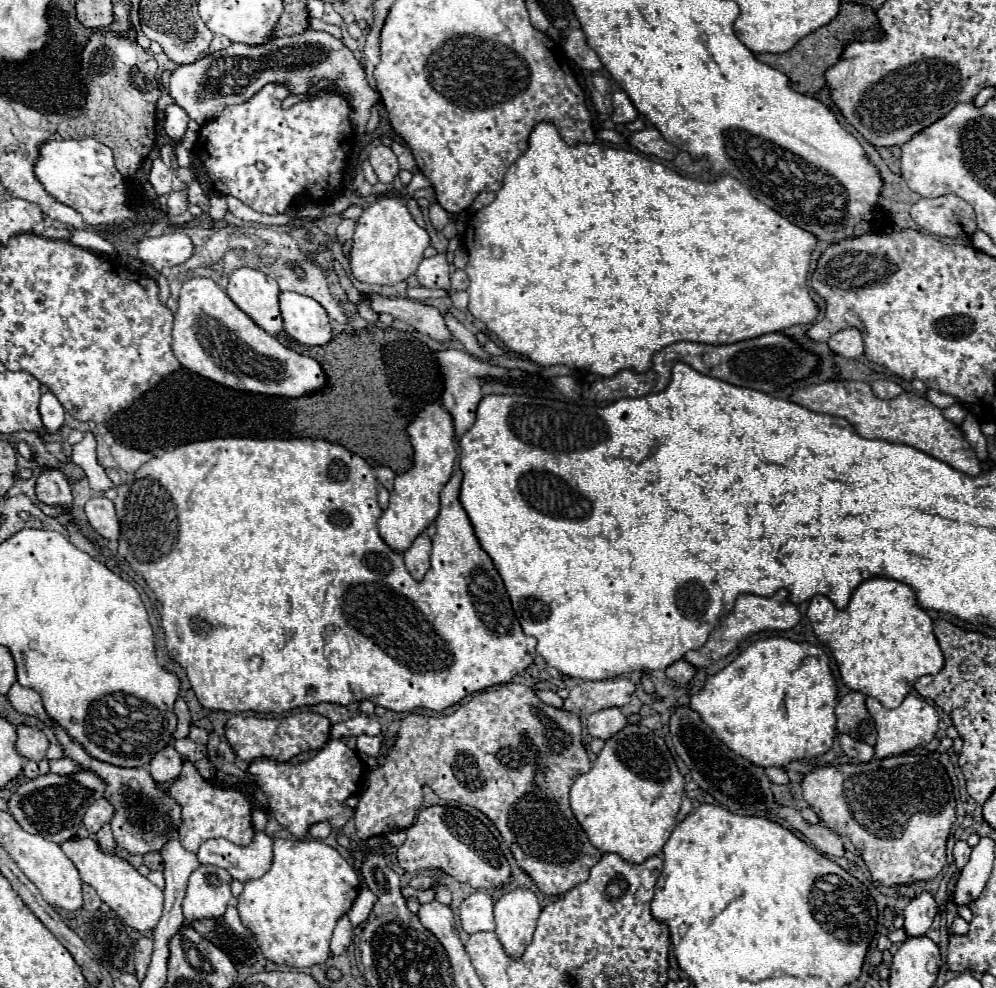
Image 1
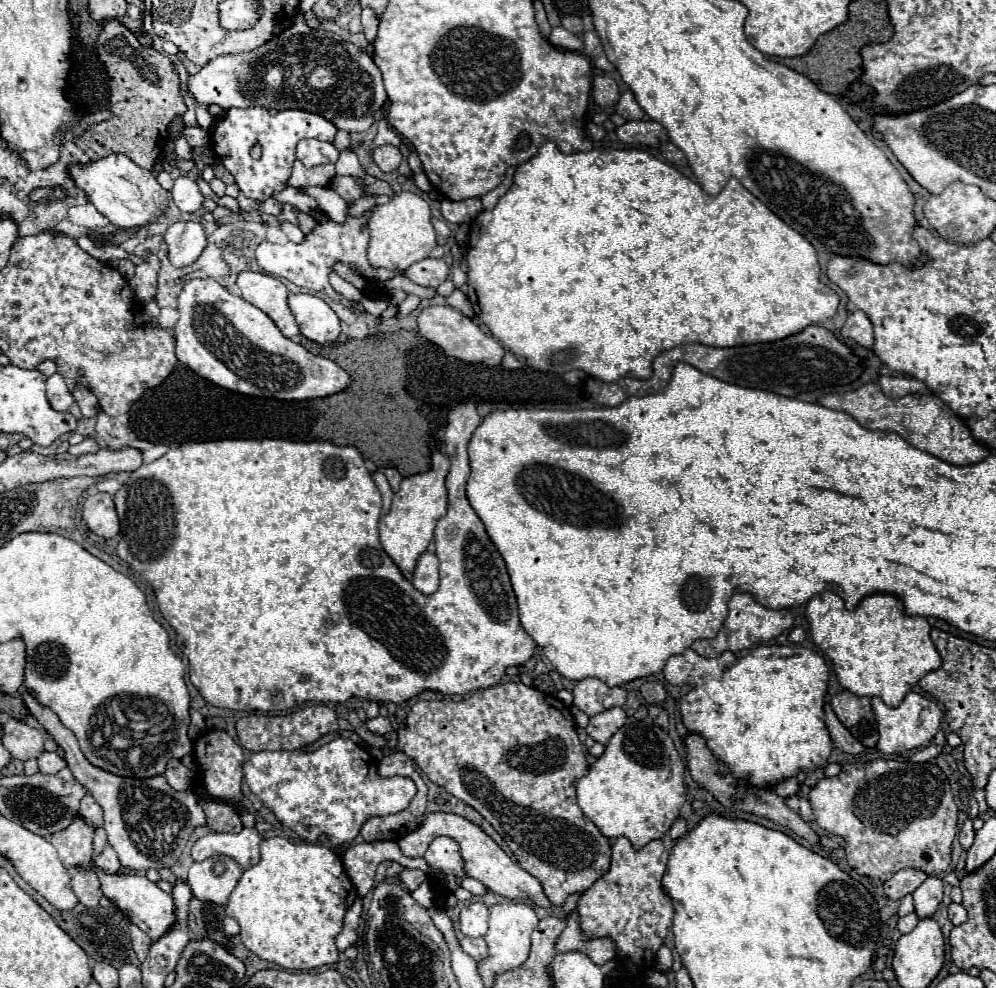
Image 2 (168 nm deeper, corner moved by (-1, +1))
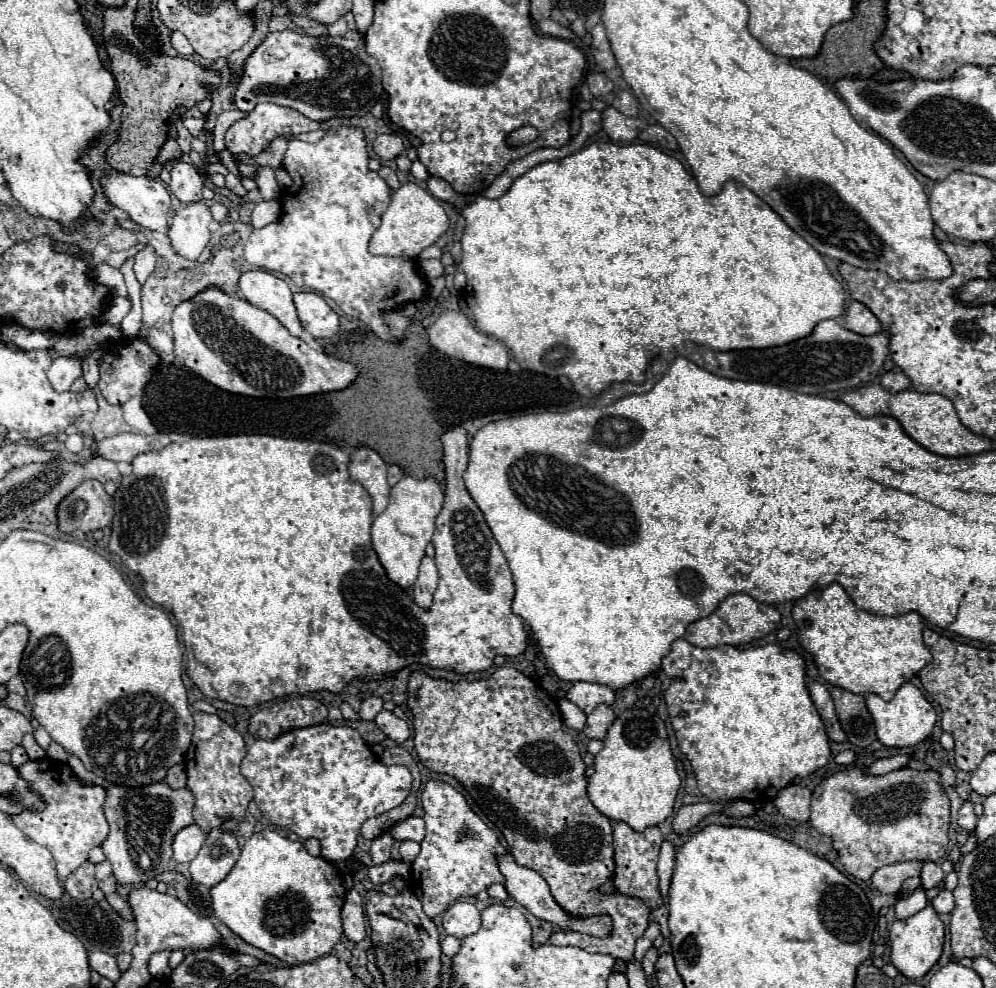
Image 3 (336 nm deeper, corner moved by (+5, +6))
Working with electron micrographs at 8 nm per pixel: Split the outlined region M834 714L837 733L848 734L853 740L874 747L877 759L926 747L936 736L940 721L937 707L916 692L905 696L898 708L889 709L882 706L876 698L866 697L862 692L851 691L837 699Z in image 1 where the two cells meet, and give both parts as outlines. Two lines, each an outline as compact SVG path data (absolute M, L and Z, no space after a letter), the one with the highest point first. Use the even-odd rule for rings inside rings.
M855 691L838 698L834 708L836 728L838 734L848 734L853 740L873 747L877 742L877 732L865 700L866 696L862 692Z
M913 692L904 697L902 704L898 708L889 709L880 704L876 698L866 697L866 709L874 720L877 732L877 742L874 747L875 757L882 759L897 754L908 753L926 745L934 739L939 728L939 712L933 703L928 702L925 697L921 697Z

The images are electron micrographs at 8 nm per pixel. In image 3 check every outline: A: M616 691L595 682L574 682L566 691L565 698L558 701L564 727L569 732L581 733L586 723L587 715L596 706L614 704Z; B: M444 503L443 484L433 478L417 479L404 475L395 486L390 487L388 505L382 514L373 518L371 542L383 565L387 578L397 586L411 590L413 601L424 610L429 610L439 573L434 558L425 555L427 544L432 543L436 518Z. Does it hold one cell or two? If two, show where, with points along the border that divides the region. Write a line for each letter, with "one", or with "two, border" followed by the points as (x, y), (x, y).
A: two, border (565, 698), (572, 701), (586, 715)
B: two, border (426, 555), (420, 561), (417, 577), (411, 589)

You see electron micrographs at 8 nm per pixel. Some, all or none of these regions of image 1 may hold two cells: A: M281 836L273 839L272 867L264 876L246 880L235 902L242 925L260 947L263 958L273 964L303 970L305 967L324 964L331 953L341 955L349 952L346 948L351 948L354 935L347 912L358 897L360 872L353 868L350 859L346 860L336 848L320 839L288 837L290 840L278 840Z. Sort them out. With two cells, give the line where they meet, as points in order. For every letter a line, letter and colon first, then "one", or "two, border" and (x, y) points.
A: two, border (346, 915), (344, 914), (336, 922), (332, 930), (329, 941), (331, 952)

